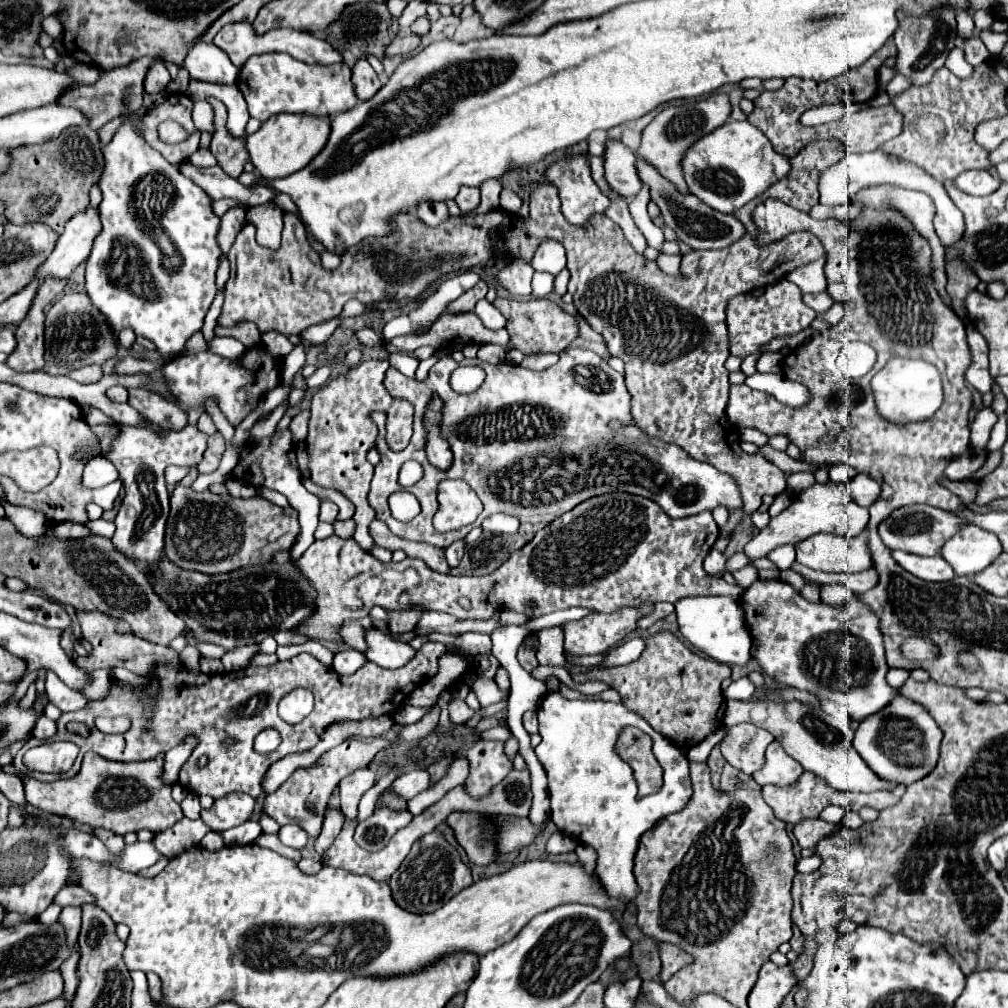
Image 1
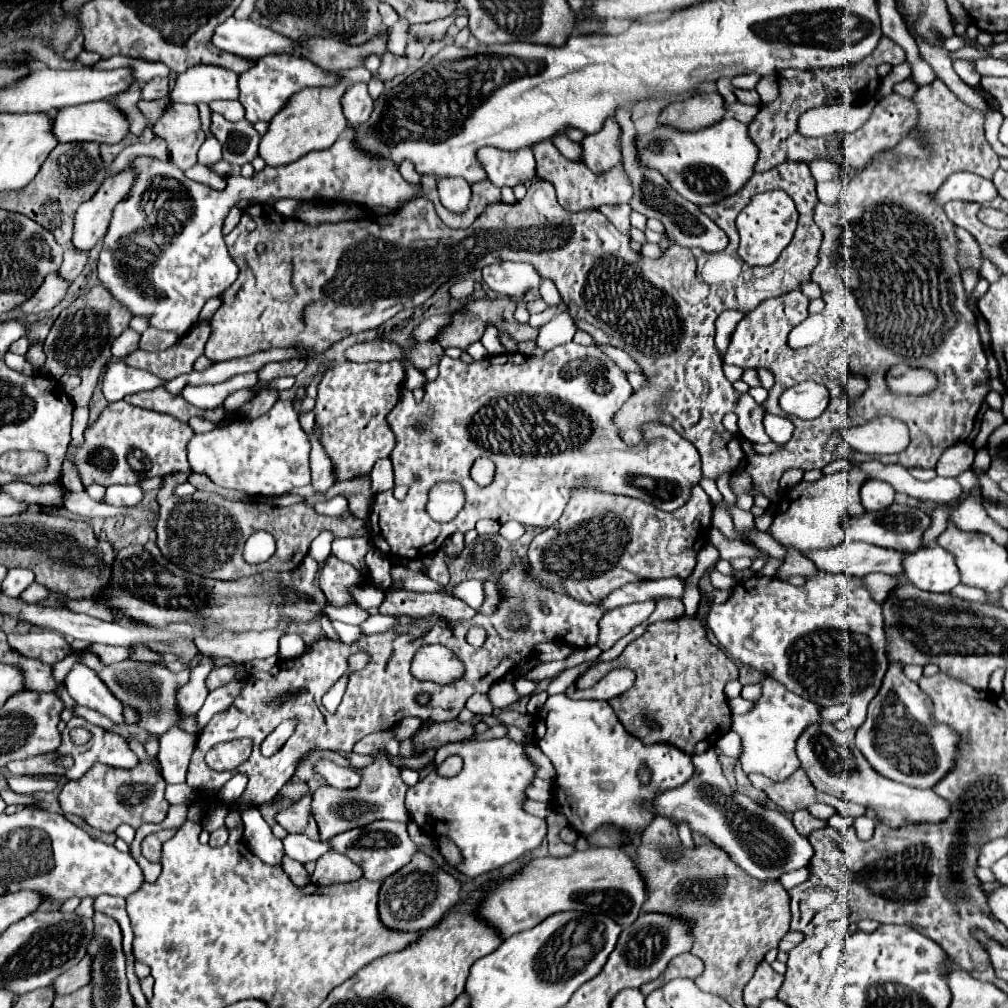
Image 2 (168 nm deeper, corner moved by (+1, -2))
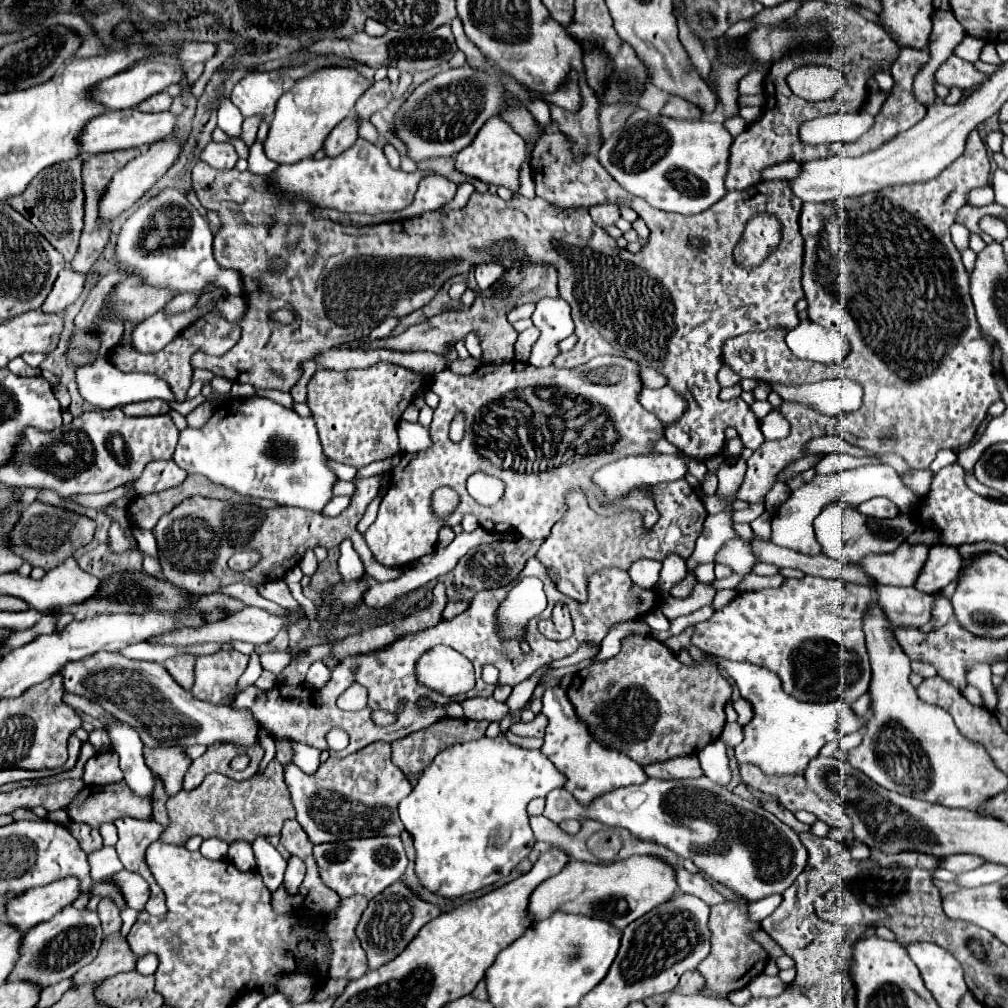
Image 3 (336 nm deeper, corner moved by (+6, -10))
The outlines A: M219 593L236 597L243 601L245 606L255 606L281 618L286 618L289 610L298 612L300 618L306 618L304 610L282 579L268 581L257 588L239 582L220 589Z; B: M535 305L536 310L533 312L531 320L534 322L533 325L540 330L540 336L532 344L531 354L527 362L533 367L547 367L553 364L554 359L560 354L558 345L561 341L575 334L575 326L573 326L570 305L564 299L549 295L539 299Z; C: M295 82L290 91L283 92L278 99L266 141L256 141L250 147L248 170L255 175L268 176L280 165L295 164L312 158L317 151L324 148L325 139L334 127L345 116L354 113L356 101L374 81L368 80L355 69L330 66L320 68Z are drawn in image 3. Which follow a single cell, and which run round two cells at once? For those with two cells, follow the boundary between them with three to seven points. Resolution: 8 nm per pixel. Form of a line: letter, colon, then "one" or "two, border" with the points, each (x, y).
A: two, border (256, 588), (262, 596), (279, 604), (286, 612)
B: one
C: two, border (263, 143), (262, 150), (264, 154), (278, 165)

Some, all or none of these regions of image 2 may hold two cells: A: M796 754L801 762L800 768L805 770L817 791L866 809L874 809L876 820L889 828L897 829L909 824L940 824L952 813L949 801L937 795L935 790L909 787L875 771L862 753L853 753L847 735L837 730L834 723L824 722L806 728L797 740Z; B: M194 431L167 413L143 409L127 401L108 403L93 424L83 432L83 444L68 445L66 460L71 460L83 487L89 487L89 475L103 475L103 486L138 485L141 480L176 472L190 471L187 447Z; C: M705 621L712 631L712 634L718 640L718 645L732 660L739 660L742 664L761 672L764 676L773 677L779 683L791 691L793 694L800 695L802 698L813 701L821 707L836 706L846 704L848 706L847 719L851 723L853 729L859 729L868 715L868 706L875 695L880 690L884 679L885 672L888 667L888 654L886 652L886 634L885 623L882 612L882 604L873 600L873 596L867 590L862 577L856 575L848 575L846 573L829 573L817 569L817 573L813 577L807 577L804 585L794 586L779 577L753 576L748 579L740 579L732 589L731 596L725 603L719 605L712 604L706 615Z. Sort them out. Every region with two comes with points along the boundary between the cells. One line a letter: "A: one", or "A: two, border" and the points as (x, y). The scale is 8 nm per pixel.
A: one
B: one
C: one

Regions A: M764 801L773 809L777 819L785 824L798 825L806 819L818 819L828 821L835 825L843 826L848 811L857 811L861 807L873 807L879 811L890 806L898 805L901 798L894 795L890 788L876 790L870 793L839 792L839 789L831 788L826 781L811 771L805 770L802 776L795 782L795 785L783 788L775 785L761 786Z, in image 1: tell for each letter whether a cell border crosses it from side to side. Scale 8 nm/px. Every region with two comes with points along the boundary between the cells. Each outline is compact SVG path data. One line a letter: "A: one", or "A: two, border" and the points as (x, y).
A: two, border (846, 812), (839, 805), (828, 805), (819, 817)

